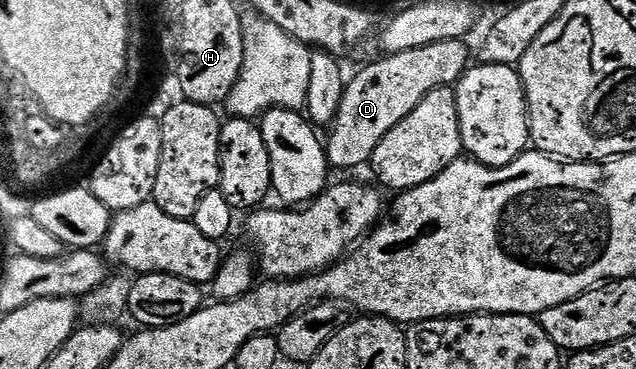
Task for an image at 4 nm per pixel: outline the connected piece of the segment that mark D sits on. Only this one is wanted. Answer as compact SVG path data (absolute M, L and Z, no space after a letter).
M445 40L416 50L395 52L382 58L386 60L378 60L375 64L360 69L354 77L351 75L342 95L338 113L334 115L334 123L329 125L330 137L327 135L324 140L326 158L330 162L331 169L358 168L361 164L369 165L376 146L384 138L384 134L388 134L388 130L392 130L396 122L408 118L408 114L412 114L412 110L420 106L420 102L429 92L437 88L457 85L472 60L472 52L469 52L464 45L462 40Z

